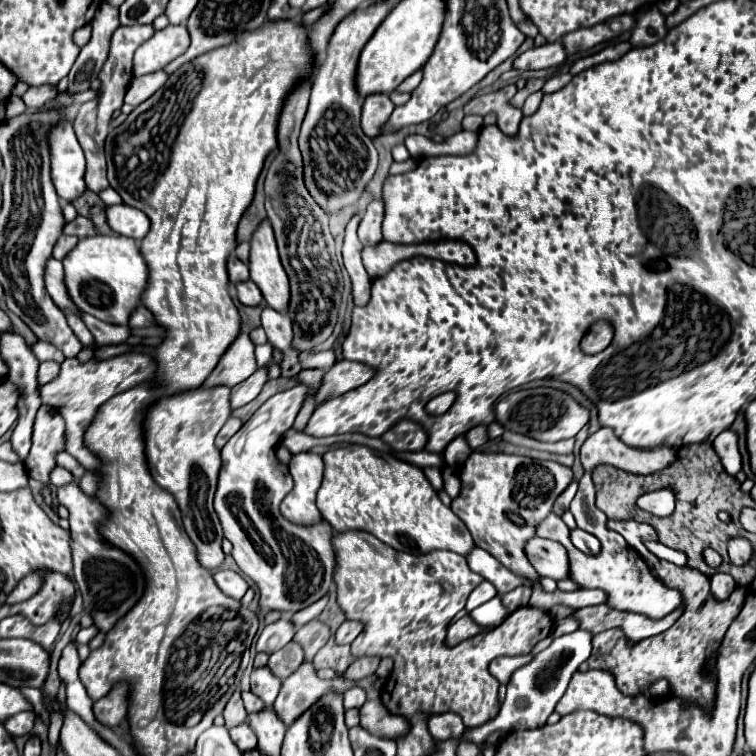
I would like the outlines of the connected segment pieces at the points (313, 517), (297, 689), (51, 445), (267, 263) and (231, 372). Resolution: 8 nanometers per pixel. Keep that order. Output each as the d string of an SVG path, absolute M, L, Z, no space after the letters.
M311 451L293 455L289 463L293 477L293 491L281 501L281 515L297 525L313 525L321 521L321 513L315 505L315 491L323 477L323 459Z
M303 661L293 675L289 675L283 681L283 687L273 703L273 709L283 719L285 725L291 725L305 709L309 709L321 695L325 695L329 689L347 691L353 685L345 679L319 679L315 673L313 661Z
M41 405L33 425L33 445L25 459L27 475L49 485L49 473L55 469L55 457L61 451L65 451L65 421L53 407Z
M267 219L255 227L249 245L251 281L257 283L269 307L275 311L285 311L289 303L289 279L279 261L273 229Z
M241 331L235 343L231 343L229 349L221 355L213 373L205 379L209 381L209 387L215 387L215 385L235 387L237 383L253 375L257 371L257 361L253 351L255 351L255 345L249 337L249 331Z

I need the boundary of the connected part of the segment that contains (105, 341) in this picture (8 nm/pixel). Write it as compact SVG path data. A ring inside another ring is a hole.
M81 313L85 325L89 327L89 331L93 333L97 345L117 345L117 343L125 343L131 337L131 329L127 325L109 325L101 319L95 319L93 315Z

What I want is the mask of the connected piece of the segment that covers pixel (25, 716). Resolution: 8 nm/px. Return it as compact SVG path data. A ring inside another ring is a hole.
M33 711L18 713L5 721L5 729L9 735L27 735L33 729L35 719L37 715Z

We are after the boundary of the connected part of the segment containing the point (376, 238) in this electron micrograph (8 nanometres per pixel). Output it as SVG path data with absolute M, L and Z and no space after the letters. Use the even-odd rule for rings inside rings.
M375 199L367 205L365 213L361 215L361 223L357 235L363 245L375 245L383 239L381 235L381 219L383 219L383 201Z

